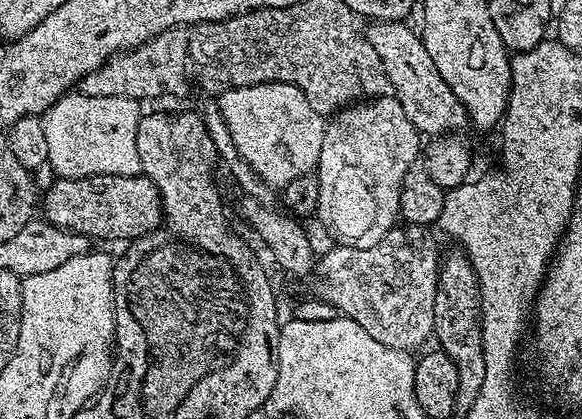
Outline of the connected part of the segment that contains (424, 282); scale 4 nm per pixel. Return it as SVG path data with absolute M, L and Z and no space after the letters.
M404 223L402 226L390 228L373 246L354 248L348 244L340 243L339 248L331 248L322 253L317 264L317 277L315 288L320 297L335 307L336 313L342 314L346 319L355 321L365 334L377 338L390 348L397 348L402 352L414 353L415 348L422 349L426 340L432 339L435 327L433 326L433 306L437 298L437 282L439 281L439 265L441 251L439 244L430 227L421 224Z

